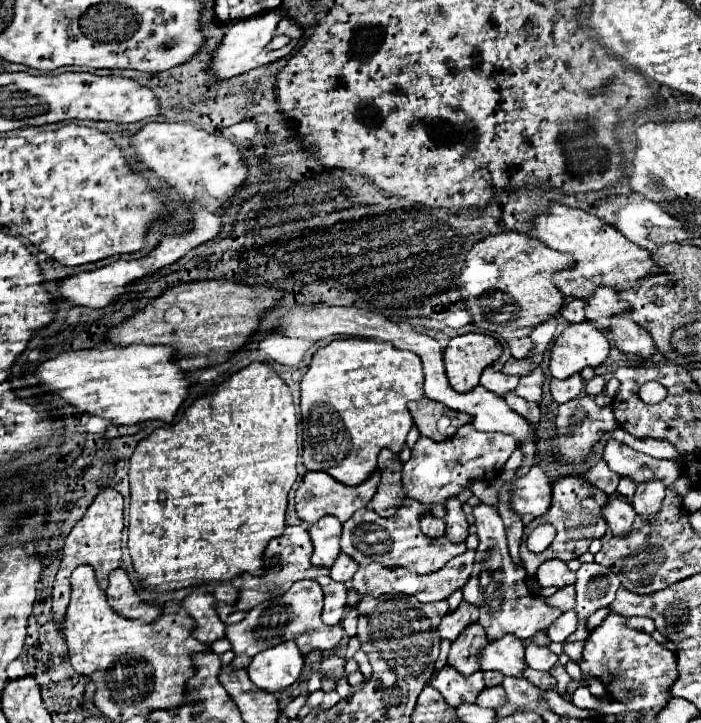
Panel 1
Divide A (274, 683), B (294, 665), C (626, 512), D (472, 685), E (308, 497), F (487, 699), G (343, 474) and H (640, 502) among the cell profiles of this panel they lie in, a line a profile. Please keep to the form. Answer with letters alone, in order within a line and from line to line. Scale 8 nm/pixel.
A B
C
D
E
F
G
H

